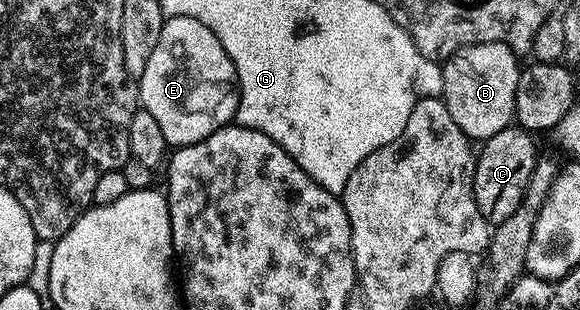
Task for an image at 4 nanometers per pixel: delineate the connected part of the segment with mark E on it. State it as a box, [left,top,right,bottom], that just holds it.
[139,17,238,146]

